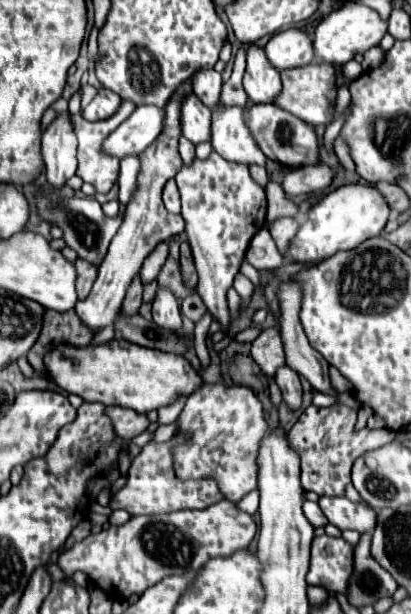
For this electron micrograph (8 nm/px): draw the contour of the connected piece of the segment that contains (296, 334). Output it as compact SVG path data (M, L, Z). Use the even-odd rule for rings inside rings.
M284 280L278 286L276 292L278 304L280 304L280 316L278 316L278 324L280 324L280 334L282 334L282 342L284 342L284 352L286 352L286 364L302 374L318 392L326 392L326 394L334 394L330 382L328 382L328 362L310 346L304 328L300 326L300 282L296 280Z

